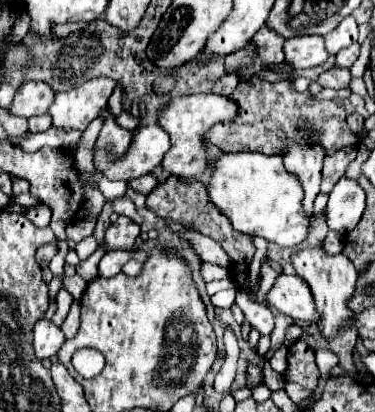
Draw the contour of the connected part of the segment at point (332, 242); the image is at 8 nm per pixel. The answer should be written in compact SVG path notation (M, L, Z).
M329 230L326 238L322 243L323 250L329 255L335 255L342 252L345 238L336 231Z

